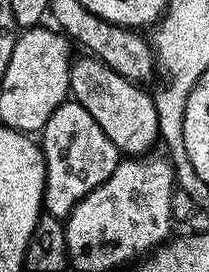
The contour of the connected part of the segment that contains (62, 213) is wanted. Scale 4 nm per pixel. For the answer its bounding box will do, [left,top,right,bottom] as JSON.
[39,98,119,218]

